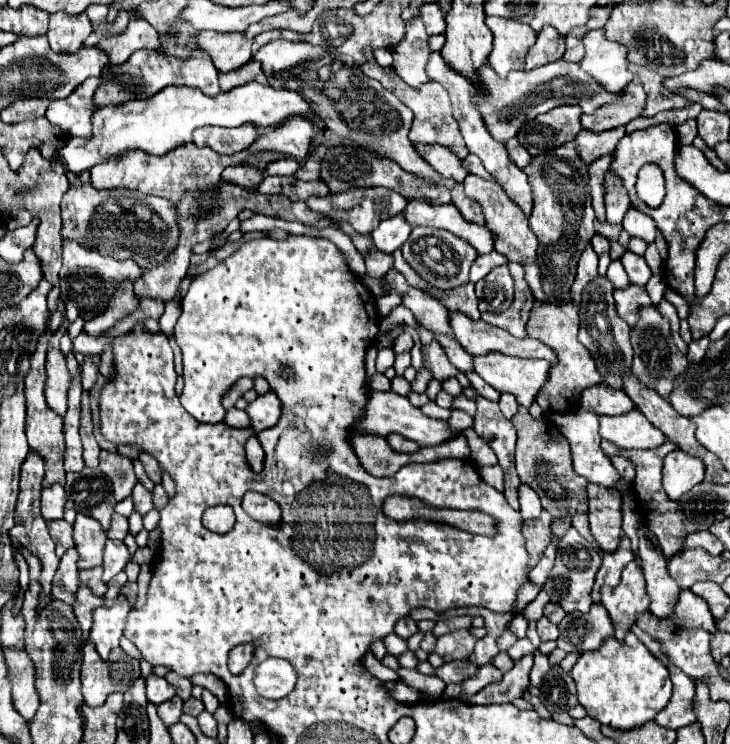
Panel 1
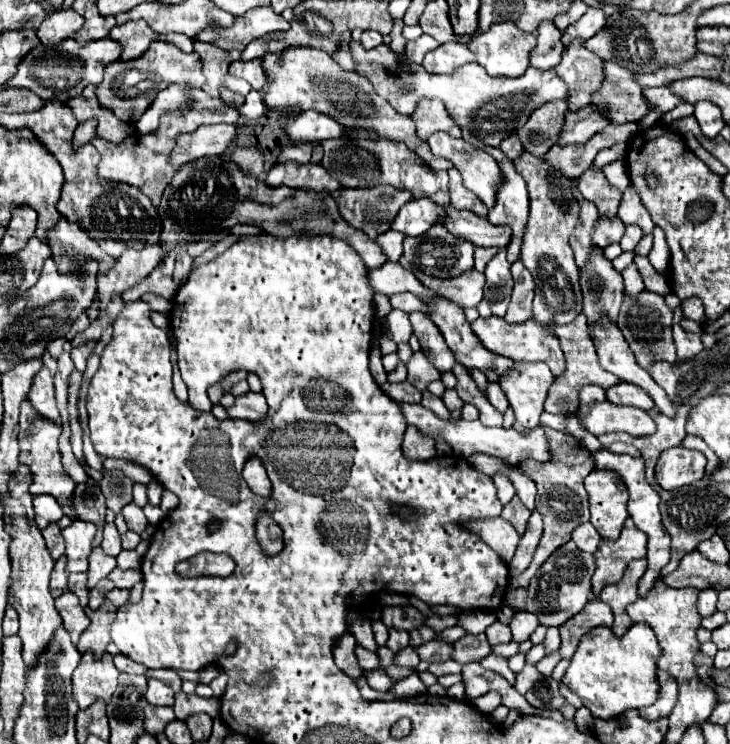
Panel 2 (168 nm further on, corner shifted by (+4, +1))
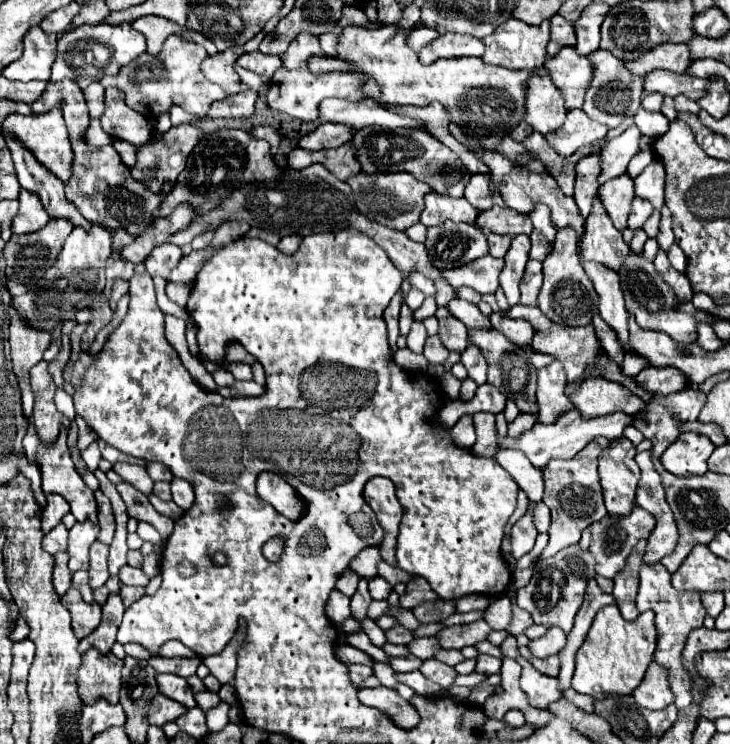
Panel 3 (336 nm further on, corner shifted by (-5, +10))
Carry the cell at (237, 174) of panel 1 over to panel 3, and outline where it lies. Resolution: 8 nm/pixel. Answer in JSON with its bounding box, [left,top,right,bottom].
[251,127,281,155]

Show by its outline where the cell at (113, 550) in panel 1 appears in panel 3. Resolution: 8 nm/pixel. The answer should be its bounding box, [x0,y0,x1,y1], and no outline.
[89,541,109,589]

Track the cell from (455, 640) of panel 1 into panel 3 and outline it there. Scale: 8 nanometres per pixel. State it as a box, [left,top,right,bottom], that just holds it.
[407,637,441,659]

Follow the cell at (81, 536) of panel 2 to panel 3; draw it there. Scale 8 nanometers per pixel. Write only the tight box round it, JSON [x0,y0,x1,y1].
[69,521,99,571]

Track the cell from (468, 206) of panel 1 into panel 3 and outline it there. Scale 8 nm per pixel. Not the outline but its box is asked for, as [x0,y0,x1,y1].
[465,173,501,211]

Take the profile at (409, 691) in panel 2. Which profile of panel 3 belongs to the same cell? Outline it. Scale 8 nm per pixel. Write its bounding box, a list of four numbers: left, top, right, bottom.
[373,663,399,687]

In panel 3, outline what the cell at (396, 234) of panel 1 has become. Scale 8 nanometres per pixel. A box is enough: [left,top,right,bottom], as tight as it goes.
[421,191,477,227]

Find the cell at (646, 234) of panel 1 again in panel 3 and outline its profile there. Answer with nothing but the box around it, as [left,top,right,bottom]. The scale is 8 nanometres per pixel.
[635,159,665,209]

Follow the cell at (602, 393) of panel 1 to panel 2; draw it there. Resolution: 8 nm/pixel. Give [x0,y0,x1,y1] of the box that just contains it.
[608,382,654,410]

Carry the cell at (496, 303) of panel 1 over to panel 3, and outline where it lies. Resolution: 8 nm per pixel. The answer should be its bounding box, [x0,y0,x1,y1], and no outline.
[499,235,531,305]

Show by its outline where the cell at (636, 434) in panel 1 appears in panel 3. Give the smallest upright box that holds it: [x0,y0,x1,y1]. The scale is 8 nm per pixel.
[569,377,647,419]

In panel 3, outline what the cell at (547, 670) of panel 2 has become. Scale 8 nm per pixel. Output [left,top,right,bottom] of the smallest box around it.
[531,655,559,677]

